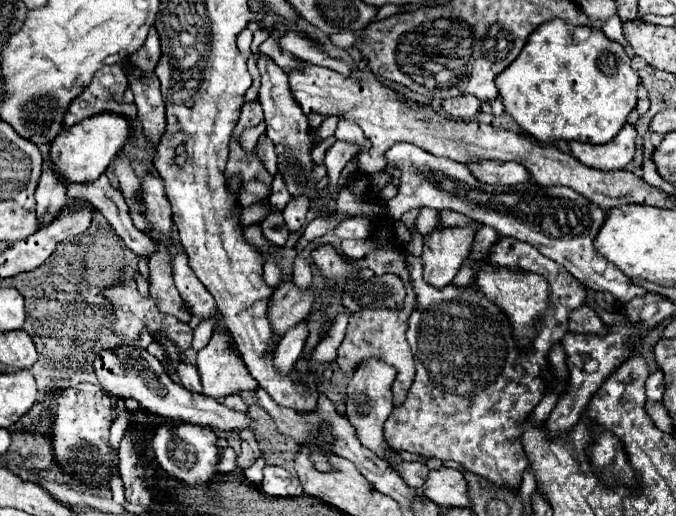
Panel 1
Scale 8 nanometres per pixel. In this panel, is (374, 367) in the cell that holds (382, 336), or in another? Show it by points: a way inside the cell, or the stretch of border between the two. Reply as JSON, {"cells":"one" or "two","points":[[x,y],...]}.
{"cells":"two","points":[[353,373],[357,369],[358,364],[362,360],[366,360],[366,358],[384,359],[388,361],[388,364],[395,366],[398,371],[392,389]]}

